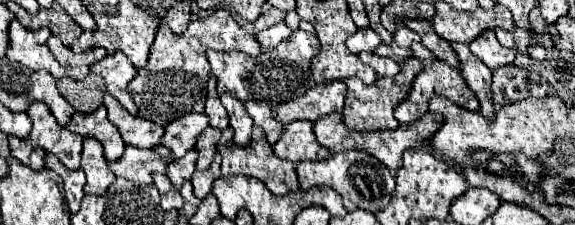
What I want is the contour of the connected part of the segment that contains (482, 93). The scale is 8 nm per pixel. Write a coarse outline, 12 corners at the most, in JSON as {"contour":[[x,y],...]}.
{"contour":[[451,43],[461,61],[461,73],[481,103],[481,115],[495,117],[489,99],[491,69],[467,45]]}

